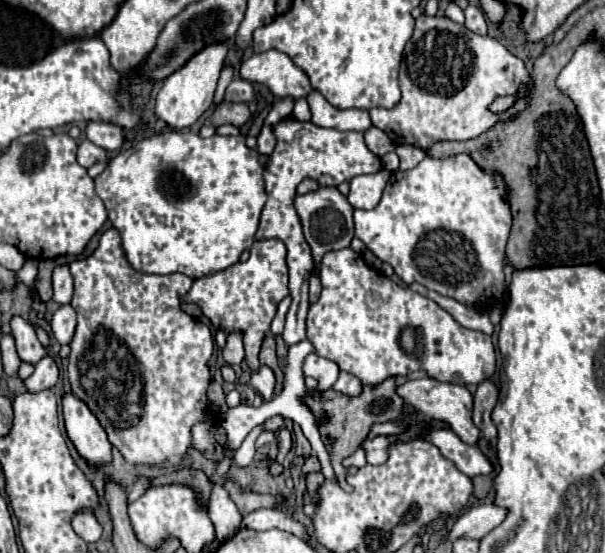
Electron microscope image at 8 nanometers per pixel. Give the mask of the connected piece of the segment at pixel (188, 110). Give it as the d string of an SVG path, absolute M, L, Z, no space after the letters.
M220 41L220 43L206 45L196 55L192 55L178 71L174 71L164 81L164 85L156 97L156 115L174 129L190 127L212 105L212 97L216 91L220 71L224 67L226 53L228 53L228 45L226 45L226 41Z

